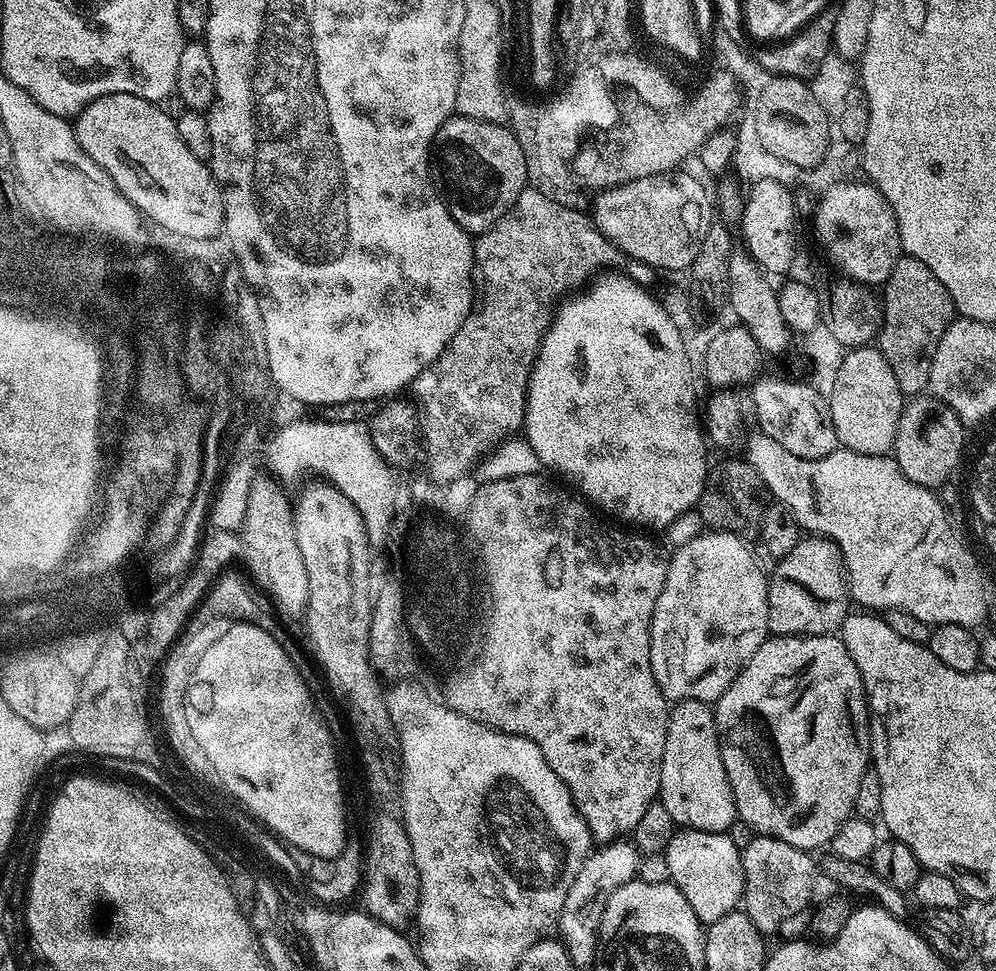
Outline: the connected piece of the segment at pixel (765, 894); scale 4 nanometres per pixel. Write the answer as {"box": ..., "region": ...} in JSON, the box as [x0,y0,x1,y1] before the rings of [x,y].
{"box":[740,835,818,934],"region":[[[753,835],[750,846],[742,849],[740,861],[744,871],[742,911],[754,922],[762,934],[779,933],[782,922],[794,914],[805,911],[812,900],[812,887],[816,884],[818,864],[811,860],[803,848],[790,846],[773,836]]]}

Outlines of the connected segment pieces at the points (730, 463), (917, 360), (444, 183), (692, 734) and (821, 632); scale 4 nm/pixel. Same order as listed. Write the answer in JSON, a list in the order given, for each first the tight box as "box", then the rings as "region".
[{"box":[698,458,770,542],"region":[[[728,458],[725,460],[728,461],[717,472],[715,469],[709,475],[704,492],[700,495],[698,511],[704,520],[705,529],[734,534],[745,542],[759,541],[762,514],[770,503],[762,482],[762,474],[758,474],[758,470],[754,470],[754,466],[749,464],[747,459]]]},{"box":[878,254,958,397],"region":[[[902,254],[894,262],[894,270],[890,270],[890,278],[882,285],[882,315],[879,317],[878,347],[880,353],[890,362],[890,370],[894,370],[894,378],[898,378],[898,386],[905,397],[921,395],[930,382],[930,366],[934,358],[934,350],[938,350],[938,342],[944,331],[957,319],[958,313],[946,286],[930,274],[930,266],[922,266],[918,258]]]},{"box":[434,114,528,234],"region":[[[459,114],[438,130],[434,172],[450,214],[469,234],[494,227],[512,209],[528,183],[526,157],[512,130],[503,124],[476,121]]]},{"box":[659,700,737,832],"region":[[[677,700],[669,707],[666,726],[666,750],[662,754],[662,778],[659,803],[666,806],[670,818],[680,828],[723,832],[737,819],[736,803],[720,753],[720,735],[716,732],[716,713],[711,703],[703,700]]]},{"box":[768,538,850,636],"region":[[[801,538],[790,554],[779,557],[768,581],[768,631],[772,636],[827,636],[835,633],[849,615],[850,597],[840,548],[827,538]]]}]

